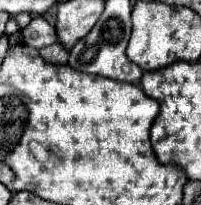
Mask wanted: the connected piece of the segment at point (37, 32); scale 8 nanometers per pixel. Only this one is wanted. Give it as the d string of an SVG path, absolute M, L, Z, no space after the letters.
M42 16L33 19L23 31L25 44L31 45L35 49L41 49L57 42L57 33L54 26L47 23Z

